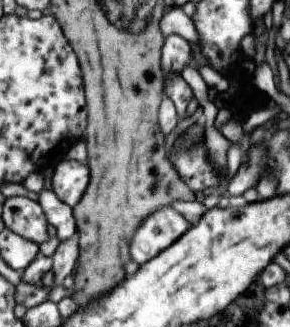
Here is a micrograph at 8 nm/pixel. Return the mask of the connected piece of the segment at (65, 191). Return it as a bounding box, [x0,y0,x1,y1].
[51,160,88,207]

